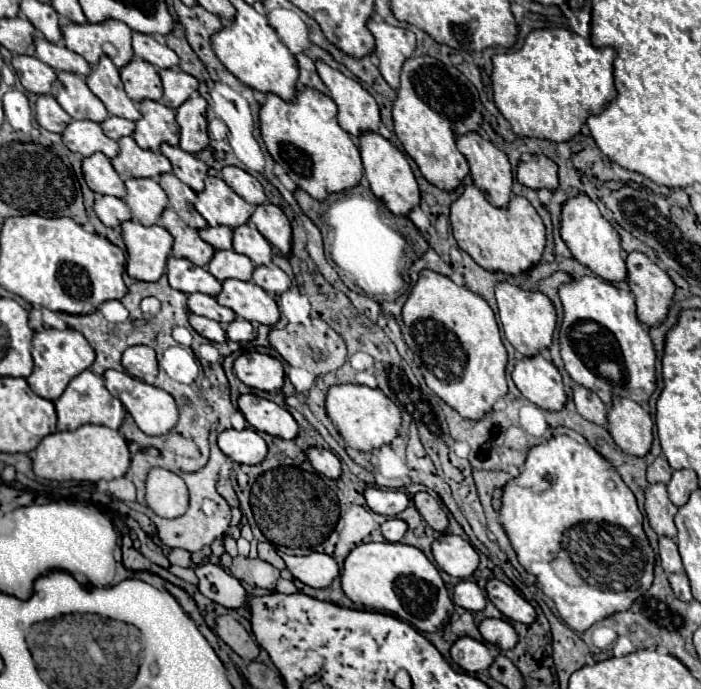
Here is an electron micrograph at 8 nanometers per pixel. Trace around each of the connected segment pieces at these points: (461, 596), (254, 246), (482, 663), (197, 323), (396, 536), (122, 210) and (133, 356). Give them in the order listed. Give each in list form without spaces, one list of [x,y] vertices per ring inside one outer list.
[[[461,580],[455,590],[453,590],[453,602],[463,606],[465,610],[471,610],[471,612],[479,612],[485,608],[487,604],[487,598],[485,598],[485,592],[475,584],[475,582],[469,582],[469,580]]]
[[[251,222],[233,230],[233,250],[249,256],[255,266],[271,264],[271,258],[273,258],[271,244]]]
[[[461,636],[453,646],[451,646],[451,658],[455,664],[459,664],[465,672],[481,672],[487,670],[493,662],[493,656],[489,648],[471,638],[471,636]]]
[[[191,312],[189,314],[189,324],[195,328],[195,332],[199,332],[203,338],[207,338],[211,342],[223,342],[223,340],[227,340],[223,326],[219,322],[215,322],[215,320],[209,320],[205,316],[199,316],[199,314]]]
[[[389,518],[381,524],[381,532],[387,542],[399,542],[403,538],[403,534],[407,532],[407,524],[399,518]]]
[[[97,196],[93,208],[99,220],[111,228],[119,228],[125,220],[131,218],[127,204],[117,196]]]
[[[131,346],[131,348],[127,348],[123,352],[121,364],[135,378],[143,378],[147,374],[149,376],[157,376],[157,372],[159,372],[157,354],[149,346]]]

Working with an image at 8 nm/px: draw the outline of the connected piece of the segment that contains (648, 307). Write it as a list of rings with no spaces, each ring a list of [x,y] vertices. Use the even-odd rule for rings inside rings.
[[[631,252],[627,262],[627,282],[637,302],[637,318],[647,326],[659,326],[667,320],[671,298],[675,296],[675,284],[665,270],[651,262],[641,252]]]

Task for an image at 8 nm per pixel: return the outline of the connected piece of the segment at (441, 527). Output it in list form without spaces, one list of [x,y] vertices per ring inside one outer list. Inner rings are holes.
[[[417,492],[413,502],[415,502],[419,514],[425,518],[425,522],[431,528],[435,528],[439,532],[445,532],[445,528],[447,528],[447,516],[445,516],[443,508],[439,506],[439,502],[433,496],[429,496],[427,492]]]

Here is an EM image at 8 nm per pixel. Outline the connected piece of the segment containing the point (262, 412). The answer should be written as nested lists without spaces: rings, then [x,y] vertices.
[[[243,394],[239,396],[239,410],[245,414],[247,422],[257,432],[267,432],[277,438],[291,440],[297,436],[297,422],[295,418],[279,404],[261,398],[257,394]]]

